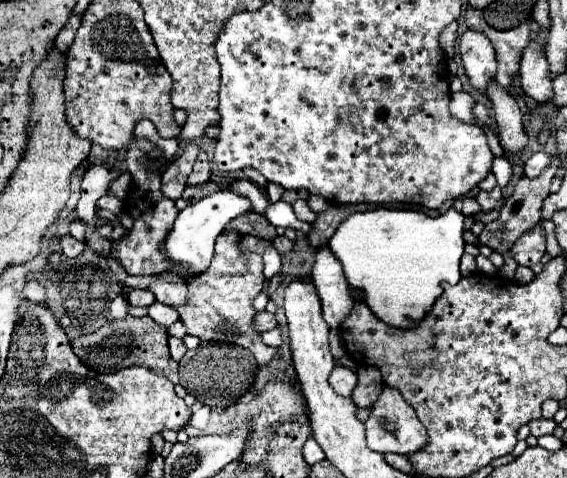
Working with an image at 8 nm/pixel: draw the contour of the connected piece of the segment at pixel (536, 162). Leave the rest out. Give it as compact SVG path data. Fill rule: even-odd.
M545 152L533 154L533 156L525 162L525 176L527 176L527 178L537 178L537 176L543 172L543 168L549 164L549 160L551 160L551 156L545 154Z

